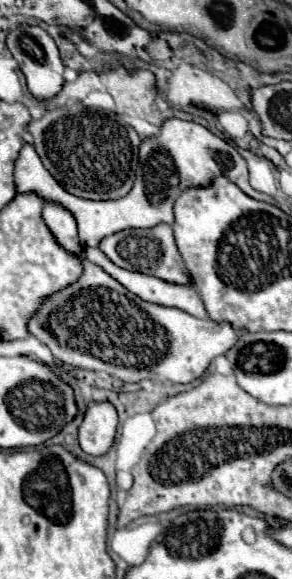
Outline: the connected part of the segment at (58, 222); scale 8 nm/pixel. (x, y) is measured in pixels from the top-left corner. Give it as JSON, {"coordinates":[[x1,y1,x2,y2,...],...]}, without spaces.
{"coordinates":[[45,202,43,220,51,228,51,232,55,234,55,238,59,240,59,244,65,250,80,252,81,247,78,245,77,223,73,214,67,212,67,208,63,208,61,204,55,204,55,202]]}

